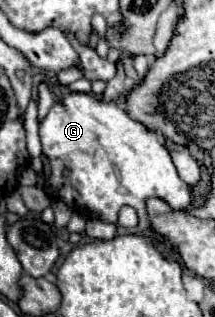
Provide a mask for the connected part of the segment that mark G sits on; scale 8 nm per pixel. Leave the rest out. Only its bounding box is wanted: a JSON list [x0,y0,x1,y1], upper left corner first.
[39,93,191,235]

